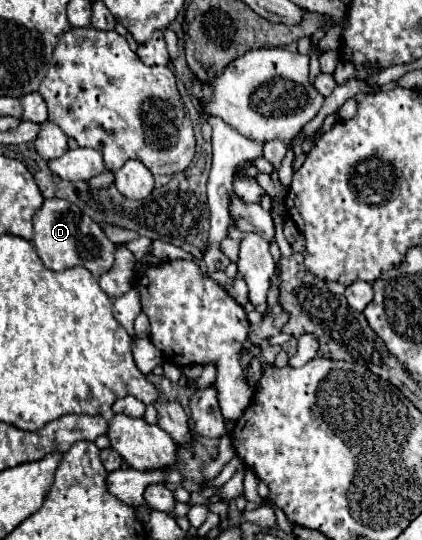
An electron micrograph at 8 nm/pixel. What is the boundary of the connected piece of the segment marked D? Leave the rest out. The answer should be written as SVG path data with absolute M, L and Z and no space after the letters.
M46 199L34 215L34 247L42 263L52 271L64 271L76 265L86 267L96 279L110 271L116 245L104 235L100 225L84 215L74 203L64 199Z

